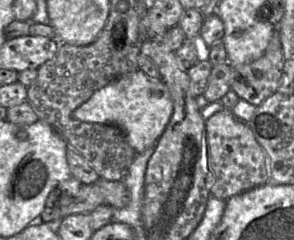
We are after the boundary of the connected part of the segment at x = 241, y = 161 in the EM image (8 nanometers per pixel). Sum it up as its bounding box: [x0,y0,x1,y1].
[206,108,269,200]

